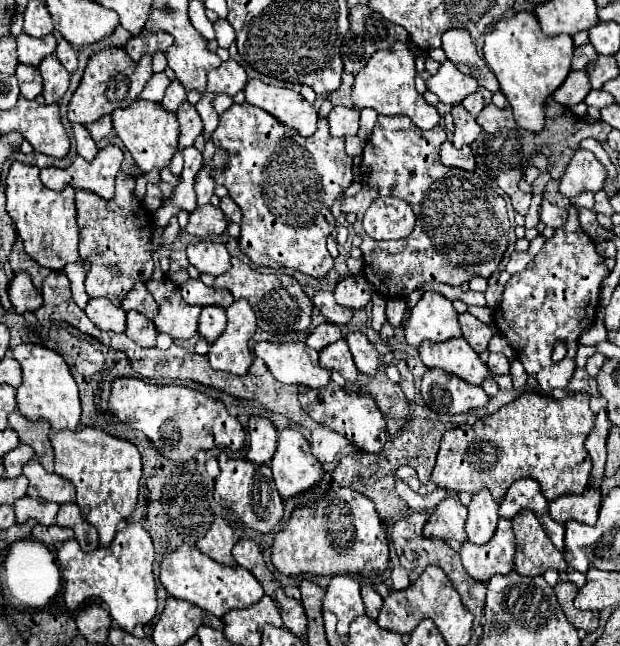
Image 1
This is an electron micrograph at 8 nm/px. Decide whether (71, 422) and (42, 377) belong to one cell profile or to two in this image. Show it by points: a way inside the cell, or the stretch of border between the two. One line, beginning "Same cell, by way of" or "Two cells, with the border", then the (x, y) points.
Same cell, by way of (55, 399)

